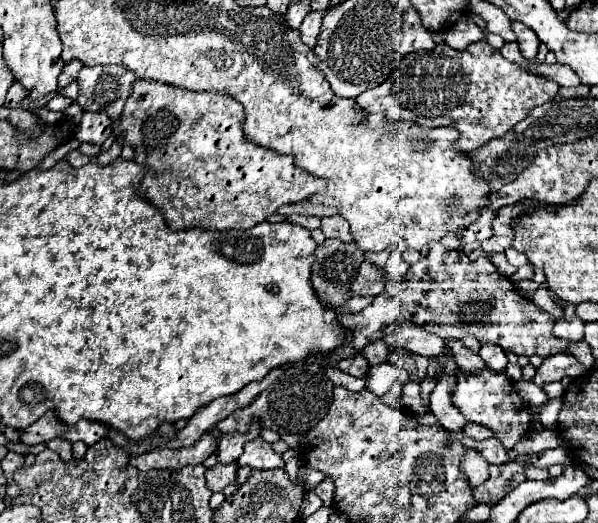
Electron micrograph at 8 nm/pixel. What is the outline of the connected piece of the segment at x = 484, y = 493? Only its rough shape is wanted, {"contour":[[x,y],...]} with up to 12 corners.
{"contour":[[518,464],[490,466],[474,488],[476,500],[496,504],[524,480]]}

